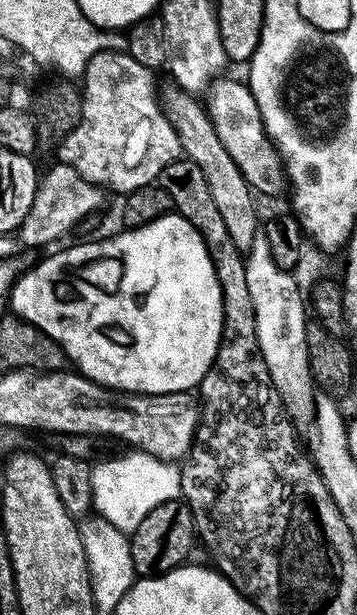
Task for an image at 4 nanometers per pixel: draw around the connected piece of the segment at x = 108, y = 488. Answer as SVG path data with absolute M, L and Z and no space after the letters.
M135 450L125 451L123 454L117 454L110 460L98 460L92 464L92 507L95 515L100 516L110 526L118 526L118 530L131 534L138 530L142 518L154 510L154 506L162 506L162 502L181 499L180 490L180 468L173 461L159 460L145 452Z

